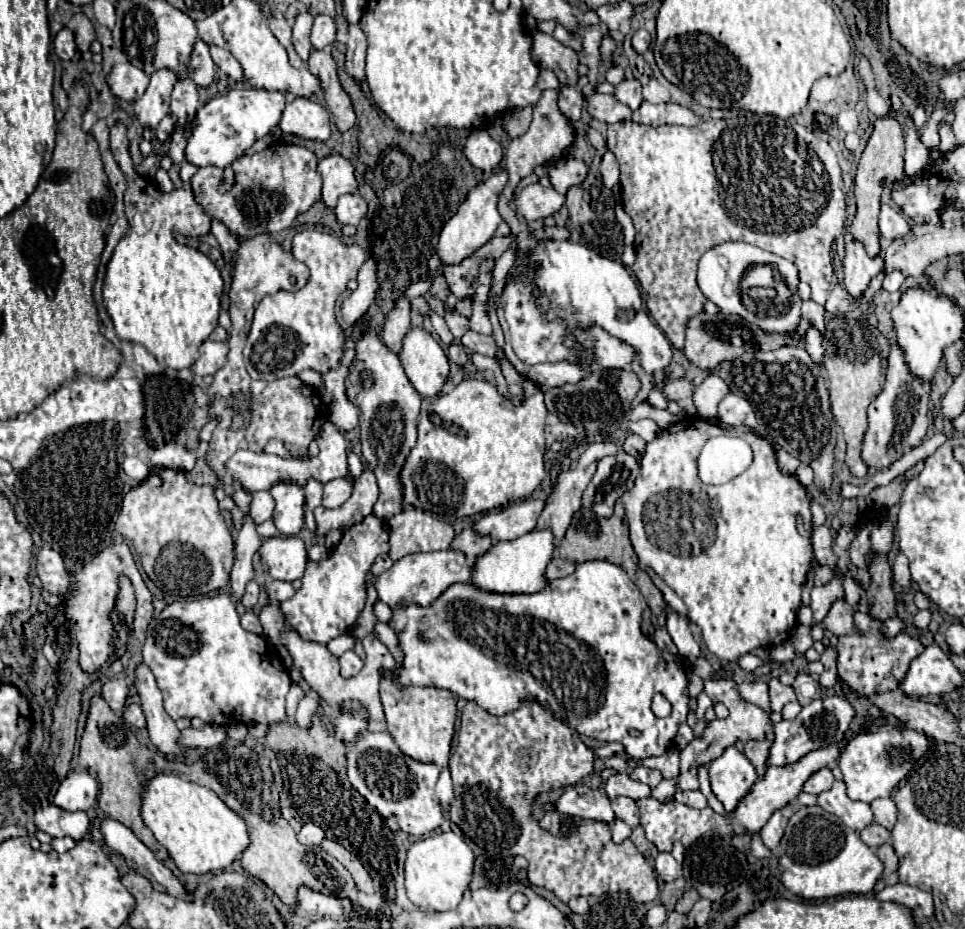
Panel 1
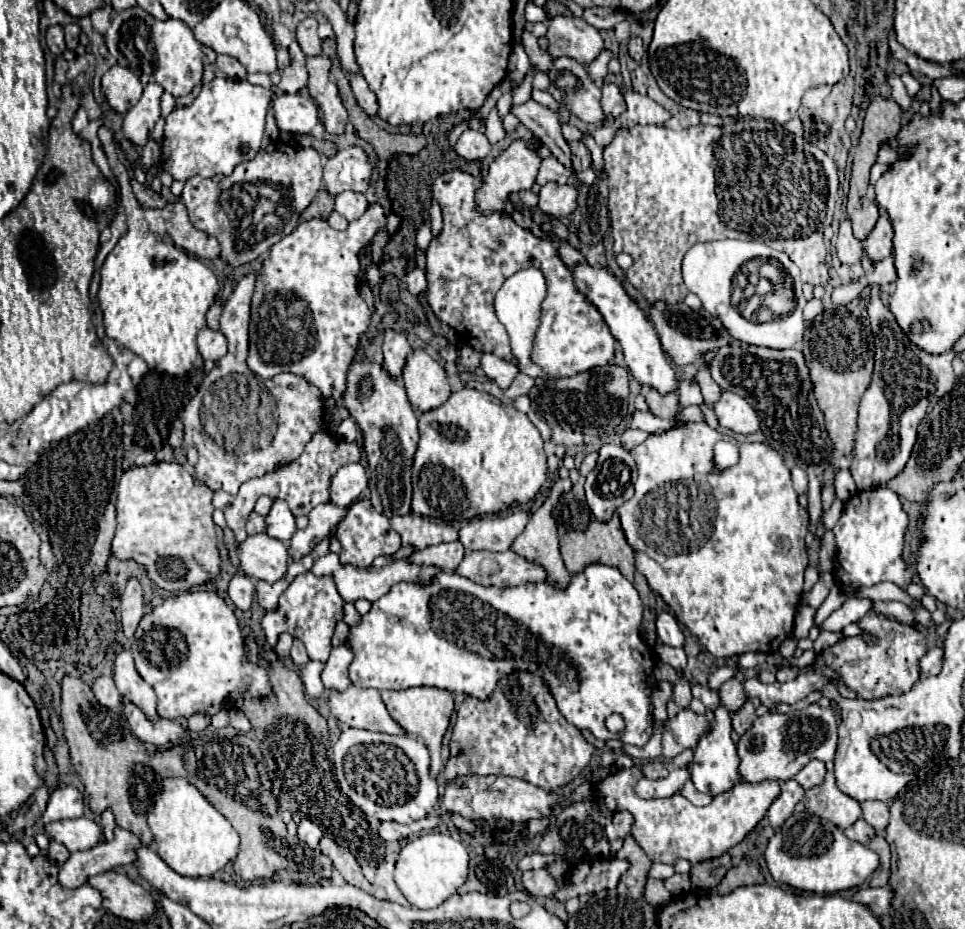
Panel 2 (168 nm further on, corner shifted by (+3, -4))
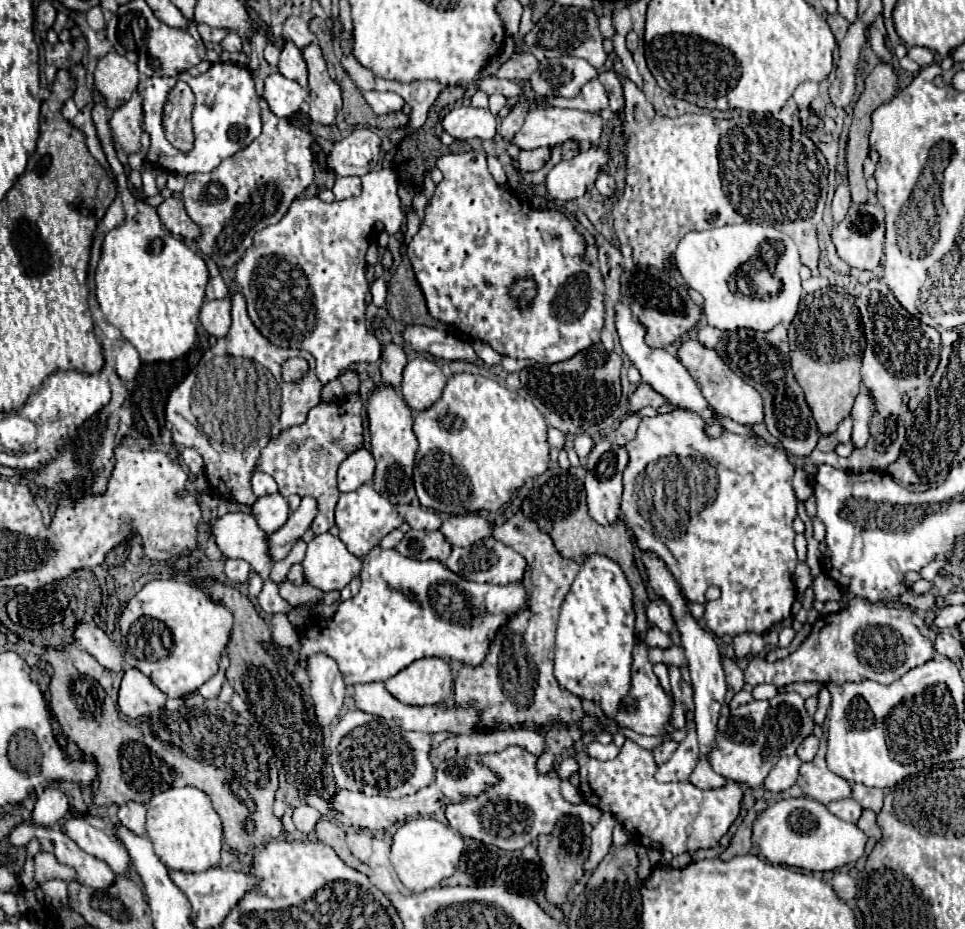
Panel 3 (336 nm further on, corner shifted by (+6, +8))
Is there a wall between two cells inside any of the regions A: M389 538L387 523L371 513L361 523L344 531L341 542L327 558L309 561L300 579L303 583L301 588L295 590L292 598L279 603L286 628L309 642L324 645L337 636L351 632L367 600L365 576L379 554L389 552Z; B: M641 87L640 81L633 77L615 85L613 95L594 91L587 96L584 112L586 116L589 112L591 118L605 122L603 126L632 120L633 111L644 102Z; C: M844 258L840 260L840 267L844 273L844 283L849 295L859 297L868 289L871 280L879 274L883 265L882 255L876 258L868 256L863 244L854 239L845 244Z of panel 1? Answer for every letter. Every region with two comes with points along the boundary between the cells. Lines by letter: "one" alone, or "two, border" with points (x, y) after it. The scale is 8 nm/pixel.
A: one
B: two, border (611, 95), (622, 103), (633, 110)
C: one

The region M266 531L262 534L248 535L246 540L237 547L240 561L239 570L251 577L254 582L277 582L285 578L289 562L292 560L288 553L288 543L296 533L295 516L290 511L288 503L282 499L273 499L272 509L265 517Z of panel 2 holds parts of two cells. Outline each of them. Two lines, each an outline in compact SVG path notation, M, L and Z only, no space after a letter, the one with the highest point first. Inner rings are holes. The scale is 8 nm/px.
M273 499L272 509L265 517L266 531L265 534L289 543L293 534L296 533L295 516L290 511L288 503L282 499Z
M268 534L248 535L237 547L239 570L254 582L277 582L285 578L289 562L288 544Z

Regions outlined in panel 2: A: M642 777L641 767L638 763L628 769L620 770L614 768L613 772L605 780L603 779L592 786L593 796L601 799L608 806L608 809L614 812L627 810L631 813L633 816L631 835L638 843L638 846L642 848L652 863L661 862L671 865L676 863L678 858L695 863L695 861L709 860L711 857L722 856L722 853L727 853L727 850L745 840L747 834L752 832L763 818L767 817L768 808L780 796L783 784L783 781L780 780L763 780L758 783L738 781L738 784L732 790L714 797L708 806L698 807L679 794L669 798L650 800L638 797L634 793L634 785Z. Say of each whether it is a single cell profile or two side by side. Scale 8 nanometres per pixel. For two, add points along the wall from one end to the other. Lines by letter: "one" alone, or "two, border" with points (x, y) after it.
A: one

